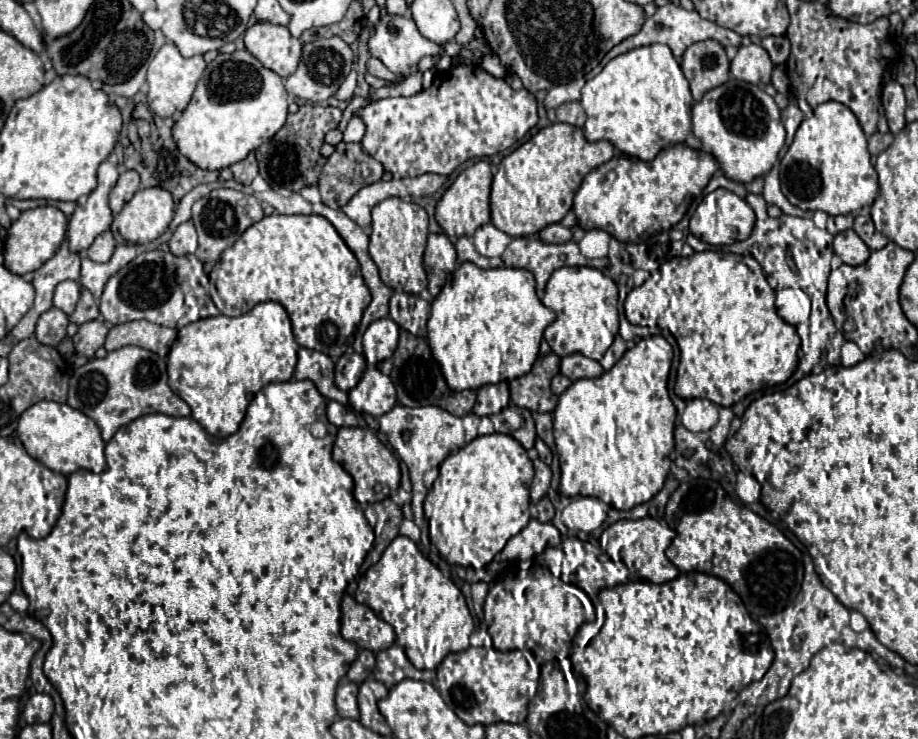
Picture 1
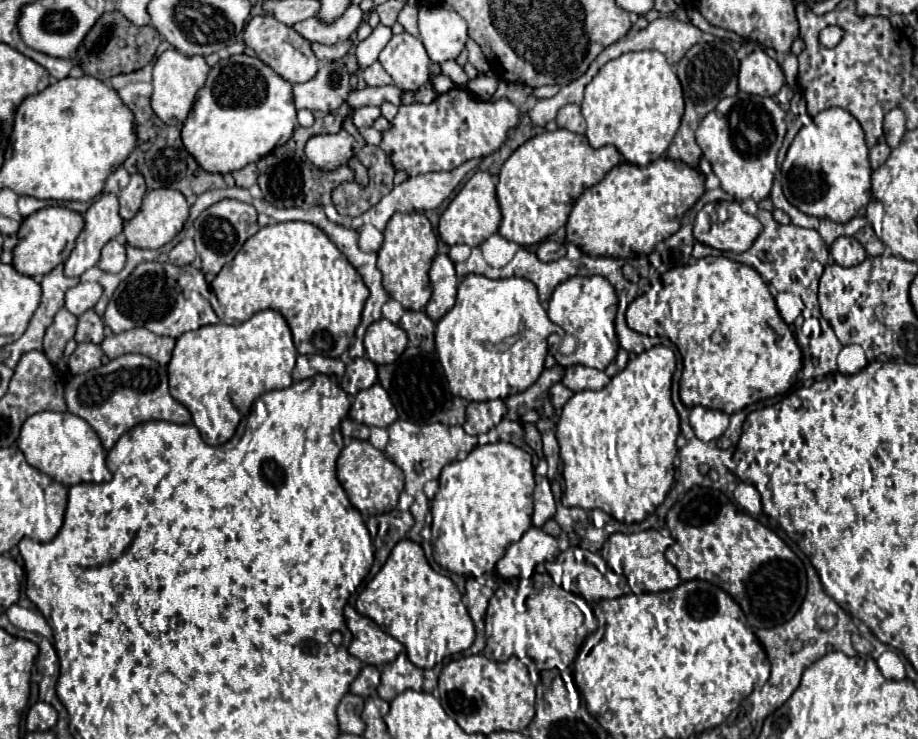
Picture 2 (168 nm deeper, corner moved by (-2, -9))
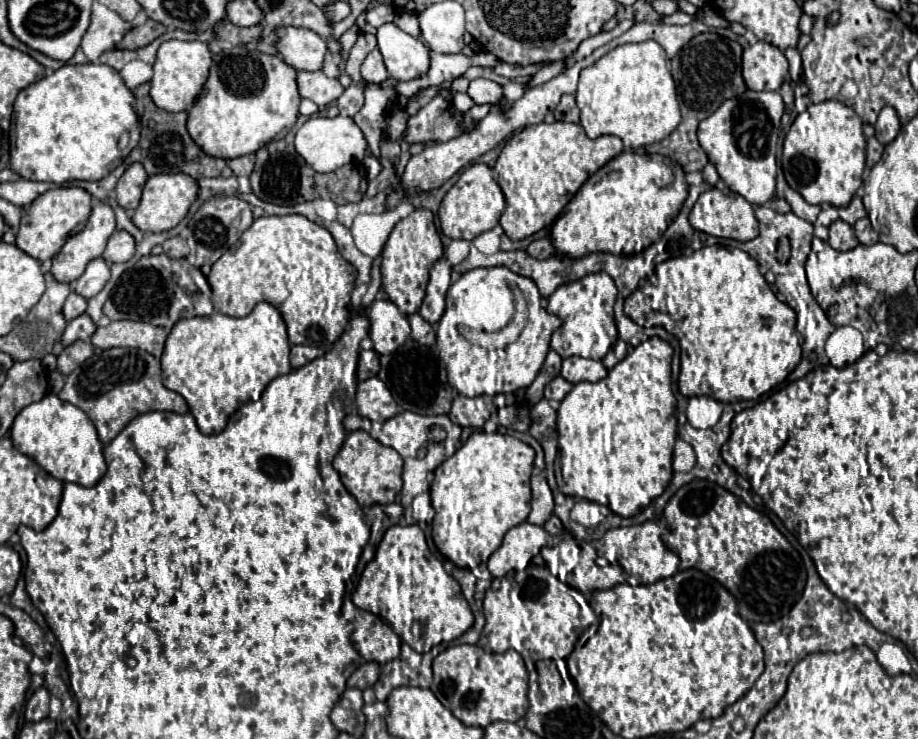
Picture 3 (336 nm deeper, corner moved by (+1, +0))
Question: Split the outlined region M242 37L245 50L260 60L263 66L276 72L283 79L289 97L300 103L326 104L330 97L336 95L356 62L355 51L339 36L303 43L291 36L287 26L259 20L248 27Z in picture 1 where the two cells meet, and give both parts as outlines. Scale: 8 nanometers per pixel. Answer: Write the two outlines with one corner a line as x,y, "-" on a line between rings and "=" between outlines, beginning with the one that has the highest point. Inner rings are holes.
259,20
242,35
245,50
282,79
298,69
303,41
291,36
287,26
=
339,36
303,43
302,59
299,61
298,69
283,79
284,86
289,97
300,103
326,104
330,97
336,95
342,82
353,70
355,62
355,51

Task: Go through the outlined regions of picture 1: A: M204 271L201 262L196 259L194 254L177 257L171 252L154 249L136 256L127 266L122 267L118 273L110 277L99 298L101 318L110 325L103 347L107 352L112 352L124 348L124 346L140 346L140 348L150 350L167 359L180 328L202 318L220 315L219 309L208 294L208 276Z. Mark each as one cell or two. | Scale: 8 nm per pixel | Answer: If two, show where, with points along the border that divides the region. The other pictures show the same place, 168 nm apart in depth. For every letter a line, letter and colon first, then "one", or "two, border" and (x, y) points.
A: two, border (110, 326), (142, 318), (167, 327), (174, 327), (177, 330)

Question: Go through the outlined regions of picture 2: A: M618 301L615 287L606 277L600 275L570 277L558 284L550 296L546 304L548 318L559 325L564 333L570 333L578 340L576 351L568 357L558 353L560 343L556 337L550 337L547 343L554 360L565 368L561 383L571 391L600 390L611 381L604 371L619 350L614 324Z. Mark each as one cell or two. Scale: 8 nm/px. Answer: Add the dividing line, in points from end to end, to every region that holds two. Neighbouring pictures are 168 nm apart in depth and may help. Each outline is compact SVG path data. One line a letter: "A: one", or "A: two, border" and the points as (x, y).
A: two, border (565, 368), (572, 364), (584, 364), (603, 371)

